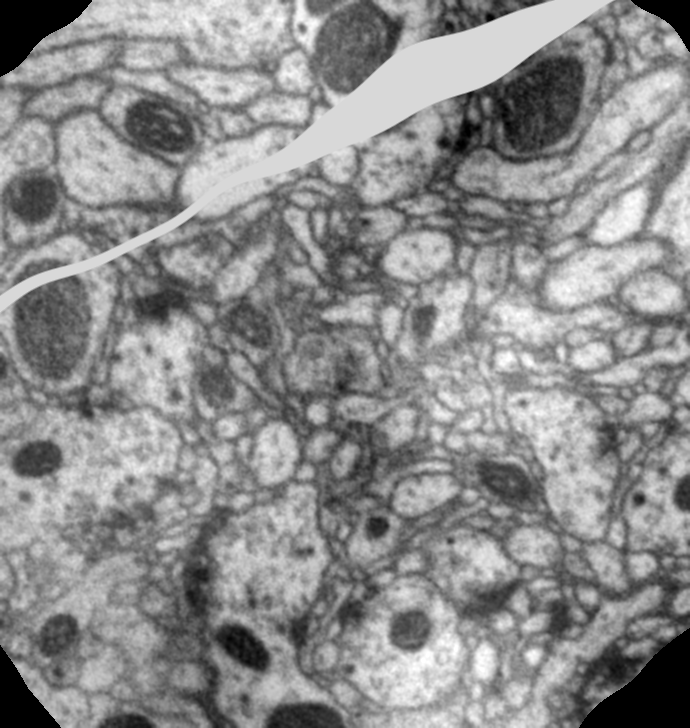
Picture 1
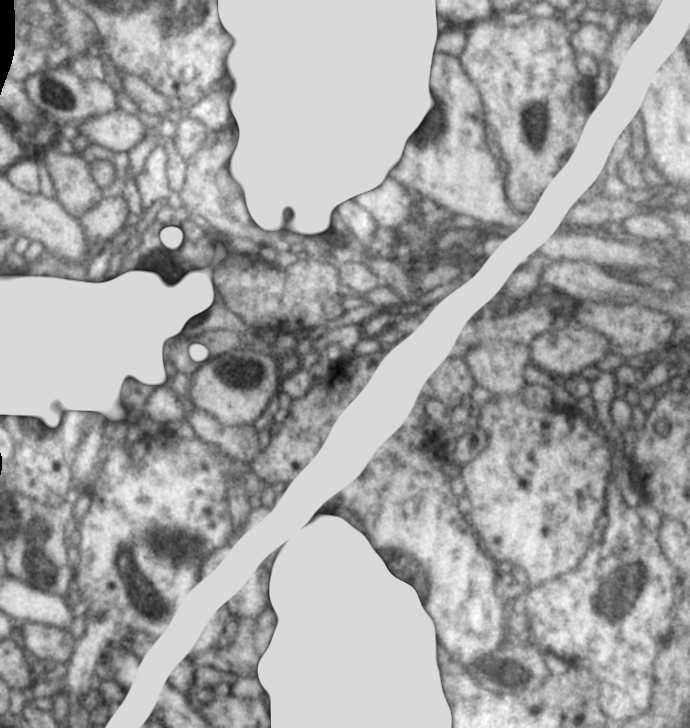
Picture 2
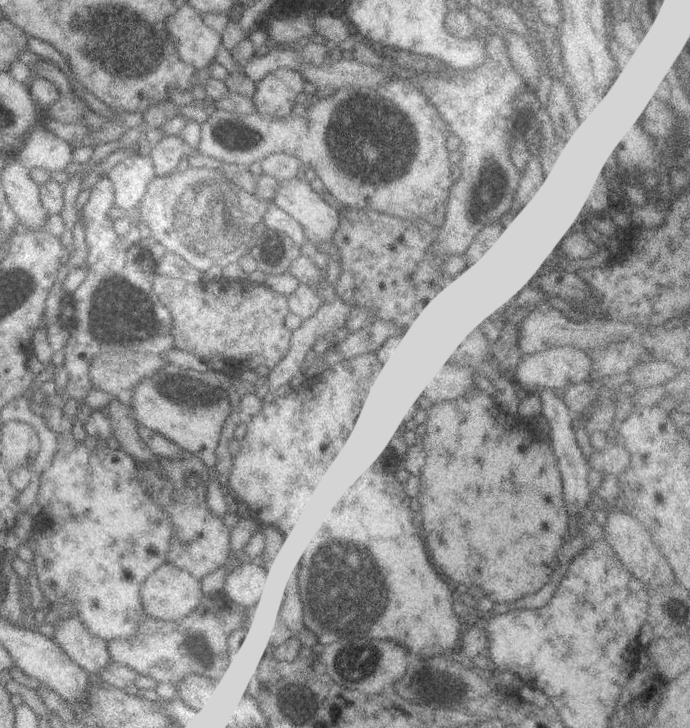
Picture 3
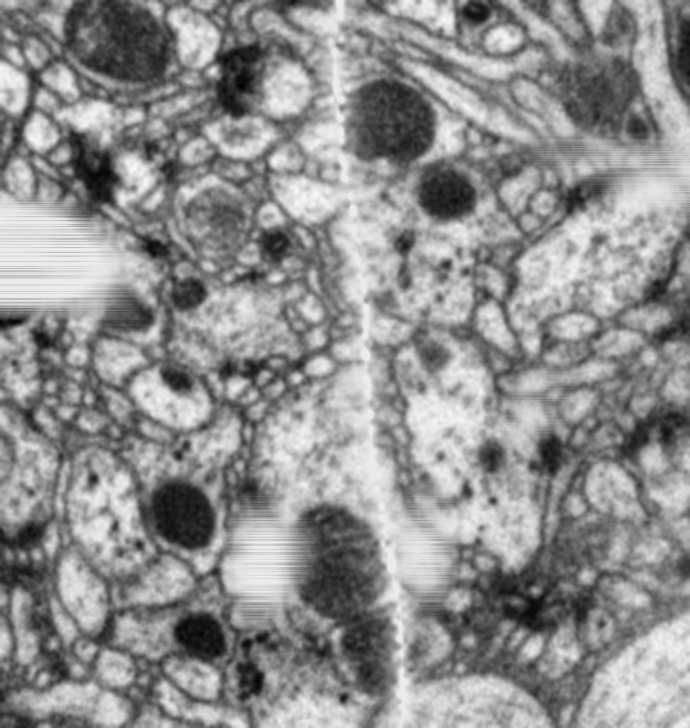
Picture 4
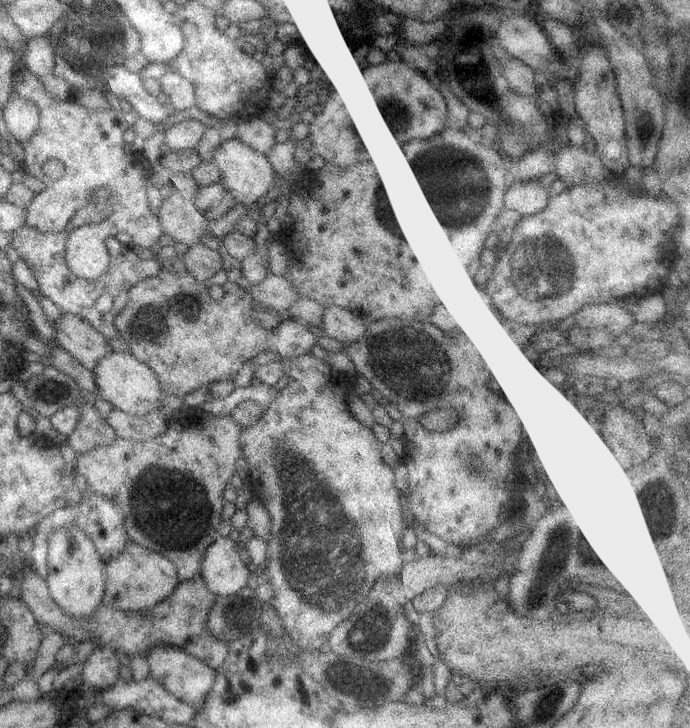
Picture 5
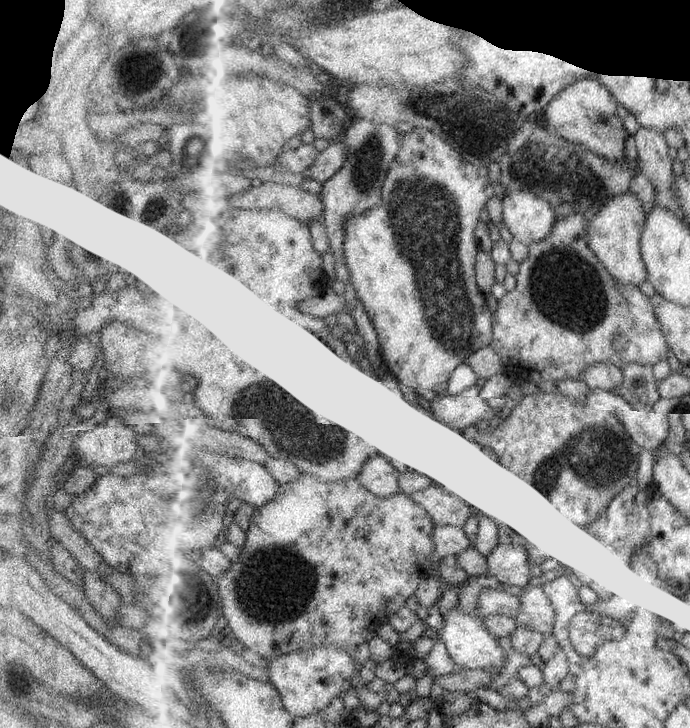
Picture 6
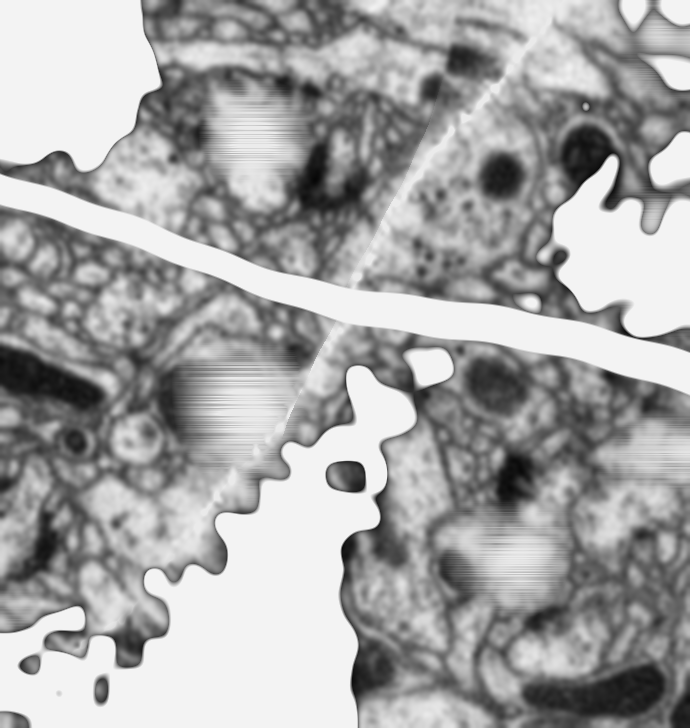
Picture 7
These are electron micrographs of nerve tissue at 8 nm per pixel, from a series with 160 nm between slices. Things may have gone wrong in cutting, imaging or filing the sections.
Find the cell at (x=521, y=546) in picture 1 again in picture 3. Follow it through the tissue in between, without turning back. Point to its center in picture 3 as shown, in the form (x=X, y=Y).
(x=275, y=94)

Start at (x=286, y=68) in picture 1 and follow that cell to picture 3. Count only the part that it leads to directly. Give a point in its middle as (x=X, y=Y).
(x=170, y=592)

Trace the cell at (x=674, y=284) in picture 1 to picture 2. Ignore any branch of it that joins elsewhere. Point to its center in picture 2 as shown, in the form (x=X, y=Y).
(x=77, y=192)

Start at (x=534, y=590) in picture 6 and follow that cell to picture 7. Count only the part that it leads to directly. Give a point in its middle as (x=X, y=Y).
(x=193, y=279)

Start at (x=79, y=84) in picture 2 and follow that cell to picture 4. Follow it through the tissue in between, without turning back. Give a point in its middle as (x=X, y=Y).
(x=12, y=88)

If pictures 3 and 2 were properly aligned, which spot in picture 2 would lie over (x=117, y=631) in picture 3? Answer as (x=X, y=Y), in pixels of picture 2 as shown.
(x=159, y=609)

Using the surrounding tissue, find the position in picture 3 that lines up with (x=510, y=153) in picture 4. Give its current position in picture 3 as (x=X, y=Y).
(x=493, y=173)

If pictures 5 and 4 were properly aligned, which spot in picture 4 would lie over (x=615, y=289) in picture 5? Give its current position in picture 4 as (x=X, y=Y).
(x=612, y=295)

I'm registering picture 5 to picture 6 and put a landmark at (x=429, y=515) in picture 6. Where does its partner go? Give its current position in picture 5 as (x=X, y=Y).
(x=272, y=280)

